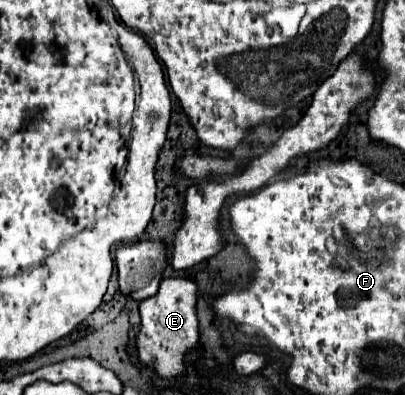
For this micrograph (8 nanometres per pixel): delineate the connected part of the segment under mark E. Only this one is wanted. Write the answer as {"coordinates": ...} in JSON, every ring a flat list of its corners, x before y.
{"coordinates":[[170,277,160,283,156,295,140,301,142,325,136,335,138,357,142,363,154,367,158,375,174,379,184,373,184,353,198,347,198,319,196,319,196,283,184,277]]}

